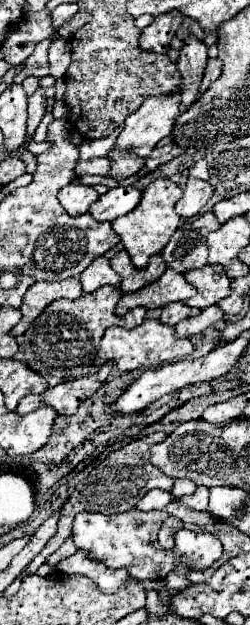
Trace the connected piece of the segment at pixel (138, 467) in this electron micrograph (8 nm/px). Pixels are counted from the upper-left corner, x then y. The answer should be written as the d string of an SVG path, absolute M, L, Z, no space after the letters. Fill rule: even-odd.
M152 433L146 437L140 437L136 441L130 441L128 445L116 449L114 453L110 453L102 463L98 463L92 473L78 483L78 487L74 489L74 493L70 495L70 499L64 503L64 507L60 509L60 521L58 521L58 531L56 535L46 543L46 547L40 551L40 555L36 555L32 559L32 563L24 569L26 575L36 573L36 569L72 535L72 521L78 513L88 511L88 513L102 513L102 515L116 515L116 513L124 513L136 507L136 503L150 491L150 489L164 489L170 491L174 485L174 479L168 479L168 475L160 473L158 467L154 467L150 463L150 447L152 441L164 441L166 433Z

